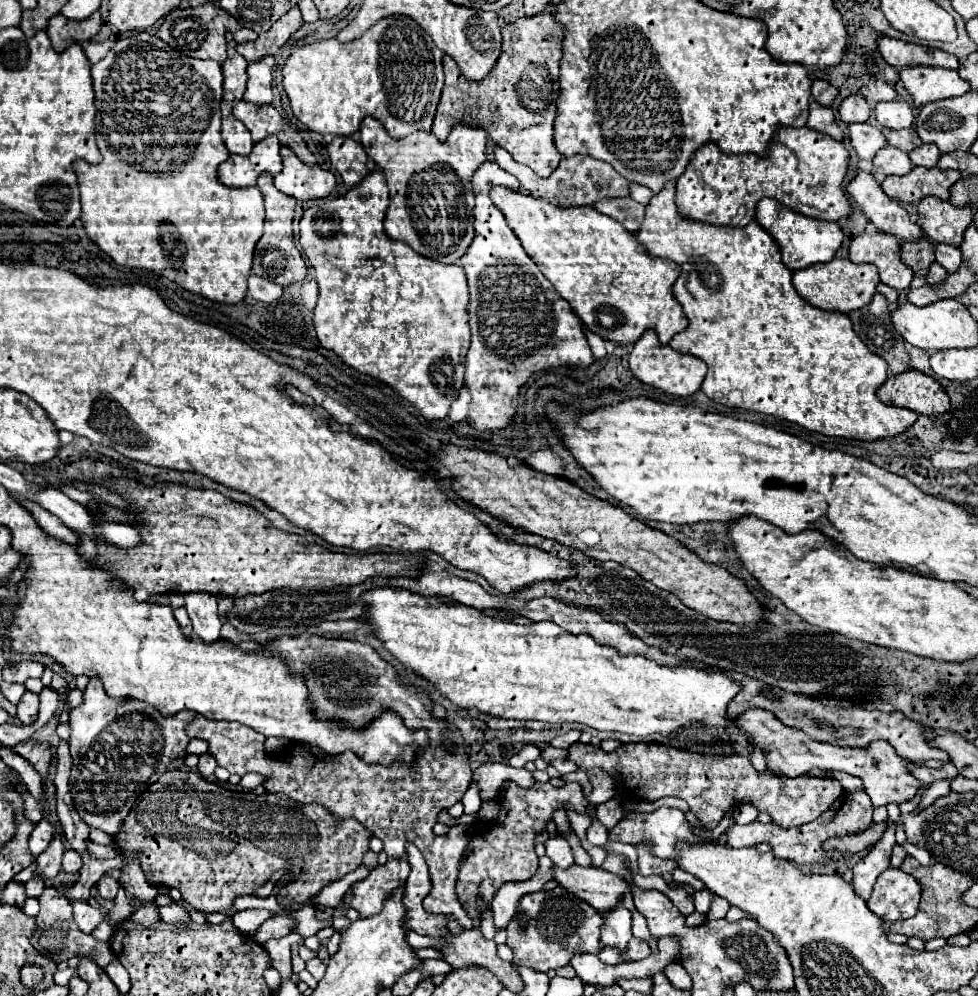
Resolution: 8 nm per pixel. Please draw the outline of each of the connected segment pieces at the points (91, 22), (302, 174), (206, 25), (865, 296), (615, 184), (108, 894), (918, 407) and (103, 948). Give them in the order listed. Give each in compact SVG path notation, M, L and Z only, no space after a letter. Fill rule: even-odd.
M99 13L91 15L85 21L71 21L71 19L65 19L63 15L55 15L49 21L47 35L53 43L53 49L57 53L61 53L73 43L89 41L91 37L95 37L99 33L99 29L101 29L101 15Z
M281 147L281 159L283 171L273 179L275 187L281 193L291 195L297 201L309 201L309 199L325 199L335 189L333 173L321 169L319 165L307 167L295 155L291 155L289 147Z
M205 3L203 7L189 7L189 9L175 9L171 11L163 25L157 31L157 37L163 39L169 47L181 51L183 55L191 55L195 59L213 59L217 63L223 63L227 59L227 45L225 45L225 33L231 31L237 43L247 43L247 41L255 41L257 33L241 27L237 23L237 19L233 19L227 11L215 7L213 3Z
M833 259L829 263L817 263L807 269L793 271L793 285L797 293L817 309L831 309L837 313L851 313L871 303L877 293L879 275L873 265L857 265L849 259Z
M495 147L495 161L499 163L501 169L515 175L521 181L521 185L527 189L529 195L537 195L541 199L547 199L553 205L559 205L559 207L585 207L585 205L595 205L599 199L629 197L629 181L623 179L607 163L601 163L601 161L591 159L587 155L575 155L575 157L561 159L555 175L551 175L547 179L537 177L527 165L515 163L515 159L501 147Z
M103 877L103 879L99 881L99 895L101 895L103 899L107 899L107 901L115 901L117 891L119 891L119 883L117 883L115 879L111 879L111 877Z
M919 371L889 377L877 395L885 405L905 407L919 415L943 415L949 411L949 397L943 387Z
M45 889L43 895L39 897L39 913L35 917L35 925L37 925L37 931L31 939L31 945L41 953L41 955L47 955L53 963L61 963L61 961L67 961L71 957L77 957L77 955L87 955L91 959L97 961L97 965L101 969L107 967L107 963L111 961L113 957L113 951L111 951L111 945L107 941L97 941L95 937L83 933L75 921L73 921L73 911L71 911L71 901L59 891L59 889Z

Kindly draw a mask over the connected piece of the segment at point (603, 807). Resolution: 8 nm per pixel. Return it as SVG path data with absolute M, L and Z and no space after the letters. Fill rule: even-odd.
M614 799L596 806L597 818L610 831L622 818L623 810L620 803Z

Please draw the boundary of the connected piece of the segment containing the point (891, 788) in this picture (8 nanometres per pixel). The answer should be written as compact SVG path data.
M747 709L745 713L741 713L739 727L751 735L751 739L757 743L759 749L763 747L769 769L779 769L787 777L805 775L815 767L855 775L863 781L865 793L871 797L873 807L881 807L881 805L889 805L889 803L899 805L899 803L911 801L917 795L917 791L923 787L923 783L917 781L909 773L905 761L899 759L899 755L895 755L893 747L883 741L875 741L867 749L851 749L851 747L831 745L827 741L819 741L819 739L809 737L805 731L801 731L797 727L783 725L771 711L765 711L765 709Z

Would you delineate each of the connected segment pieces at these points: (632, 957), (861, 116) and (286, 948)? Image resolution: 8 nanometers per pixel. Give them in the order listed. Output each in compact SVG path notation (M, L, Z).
M633 937L631 943L627 943L627 955L621 955L621 961L639 961L639 959L645 959L649 957L651 949L645 941Z
M857 93L857 95L851 95L847 97L841 107L839 107L839 117L843 123L863 123L871 117L871 107L869 103Z
M291 933L283 939L271 939L265 943L265 949L269 951L271 955L271 961L273 961L273 967L281 973L283 979L289 979L291 977L291 947L295 943L299 943L301 937L297 933Z

